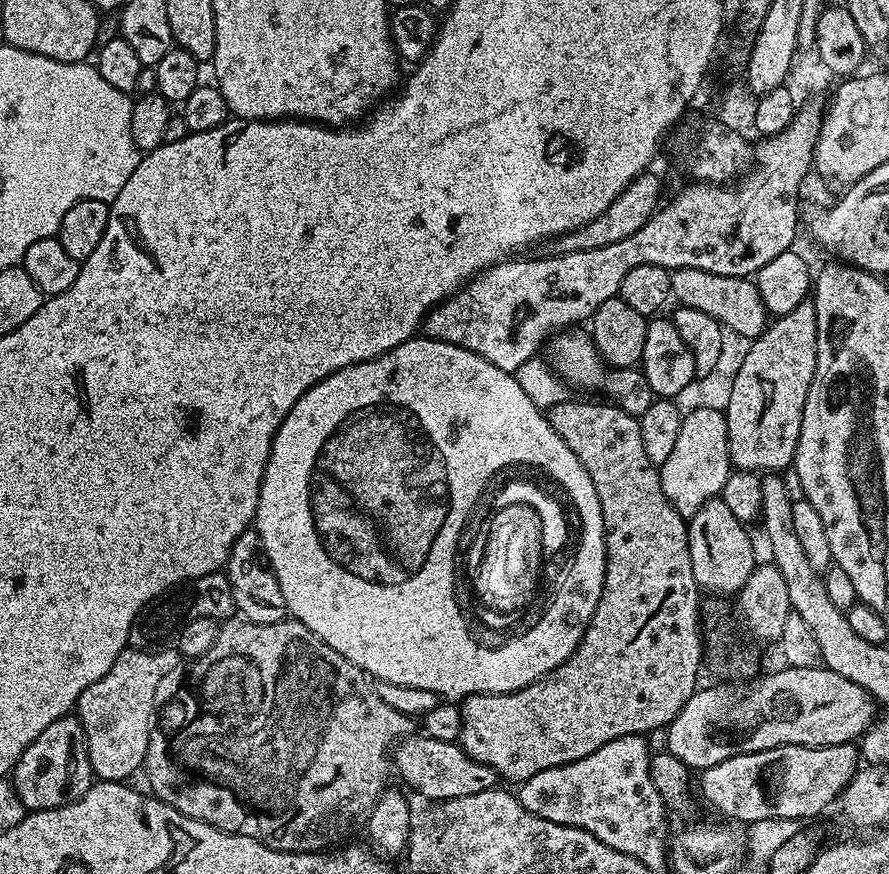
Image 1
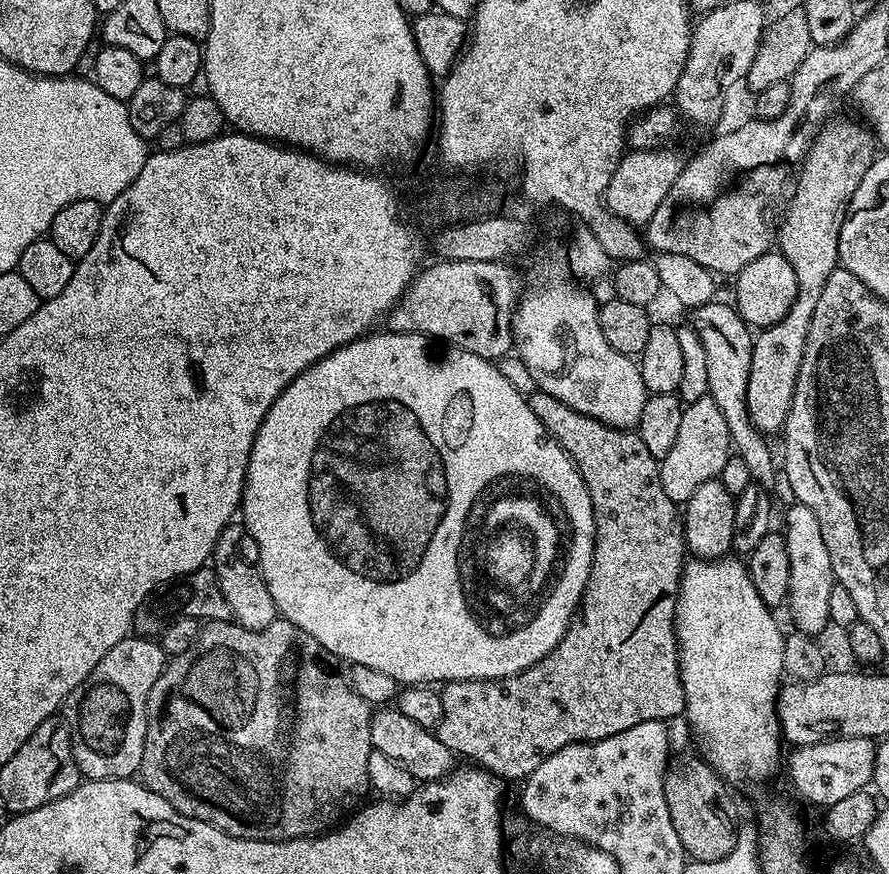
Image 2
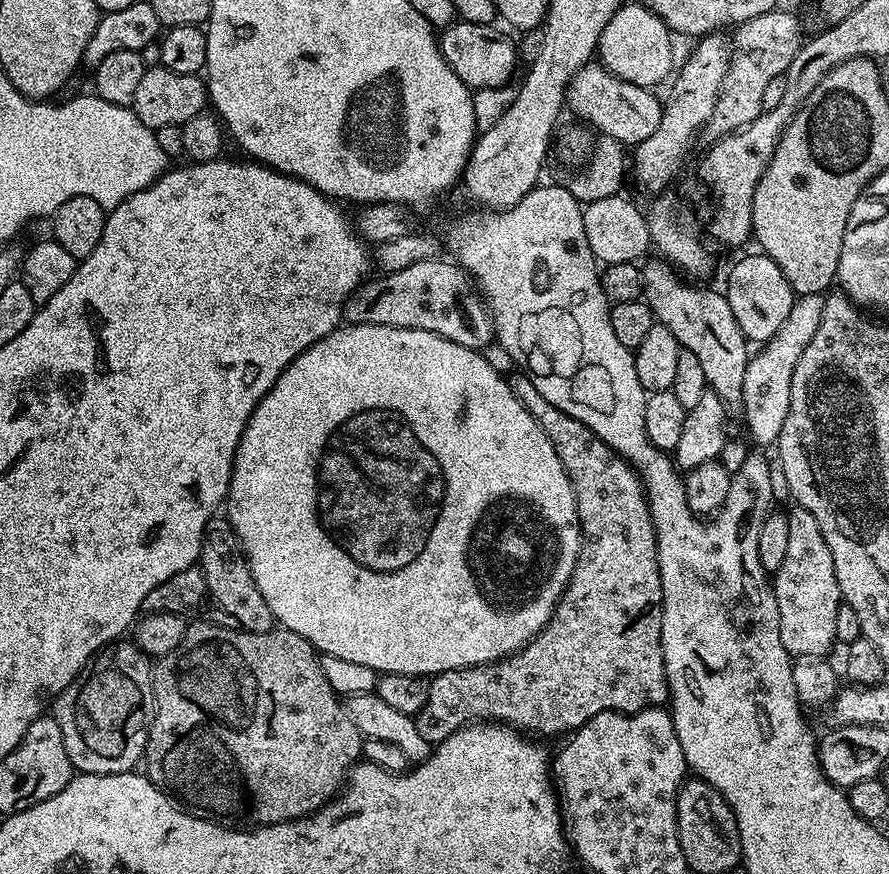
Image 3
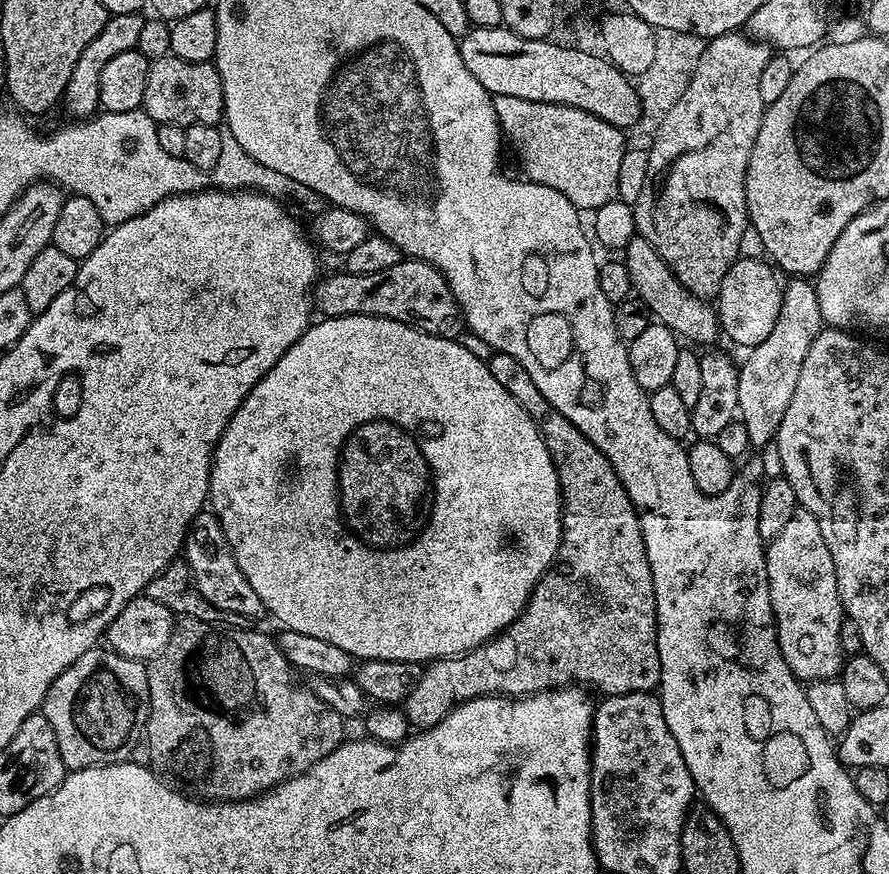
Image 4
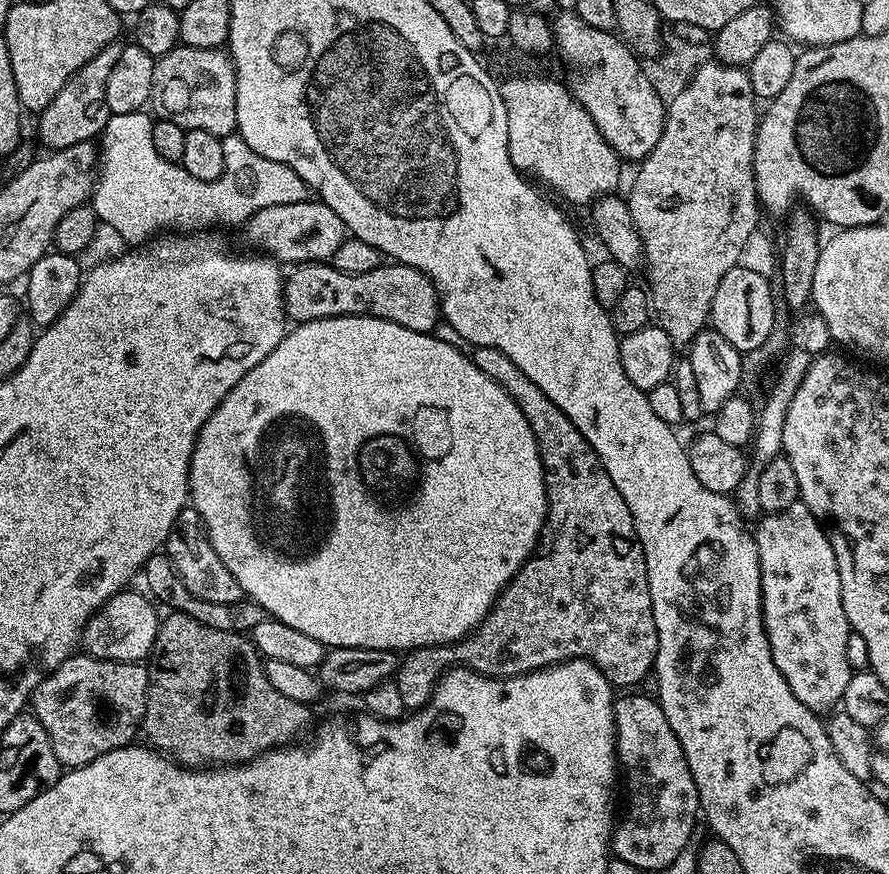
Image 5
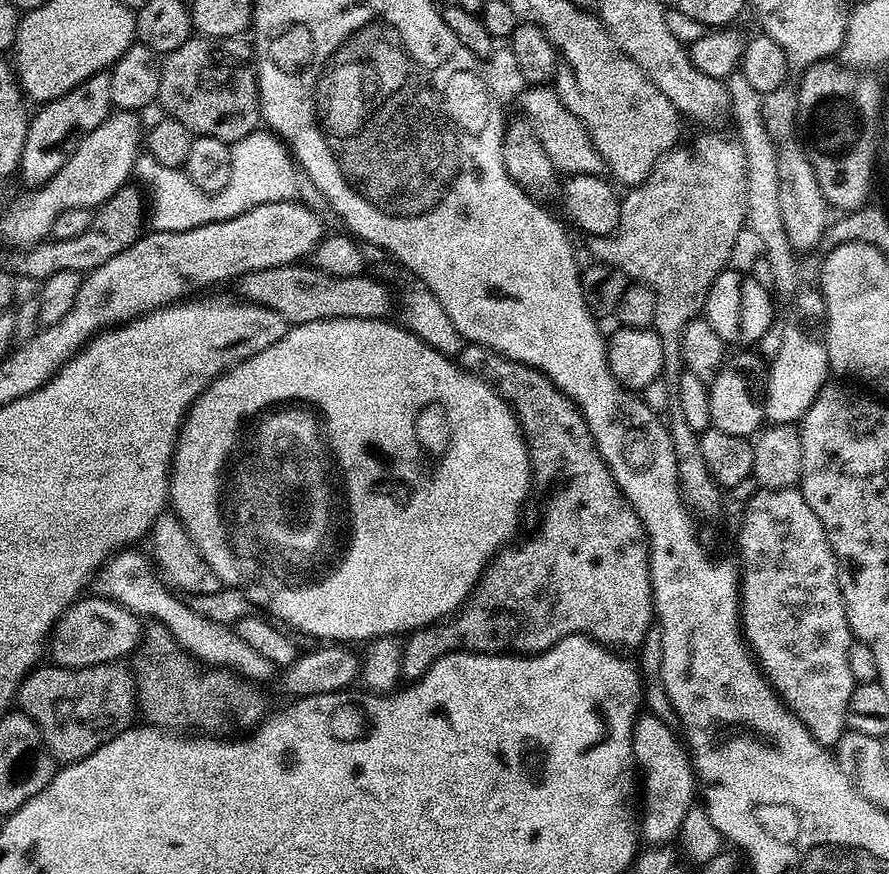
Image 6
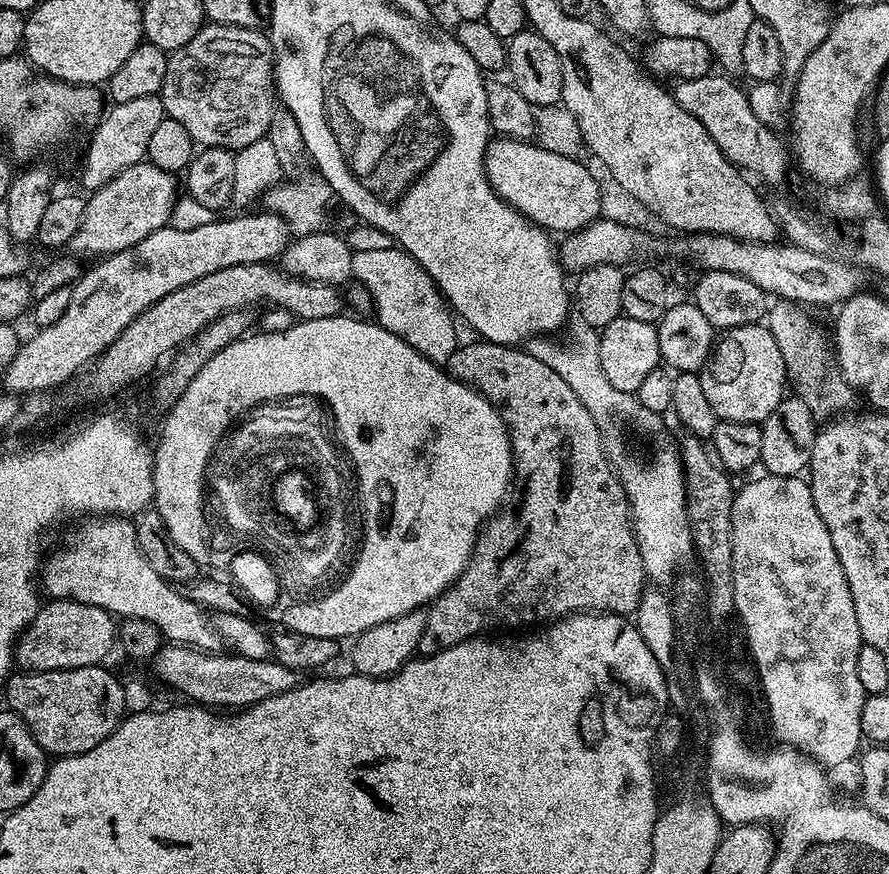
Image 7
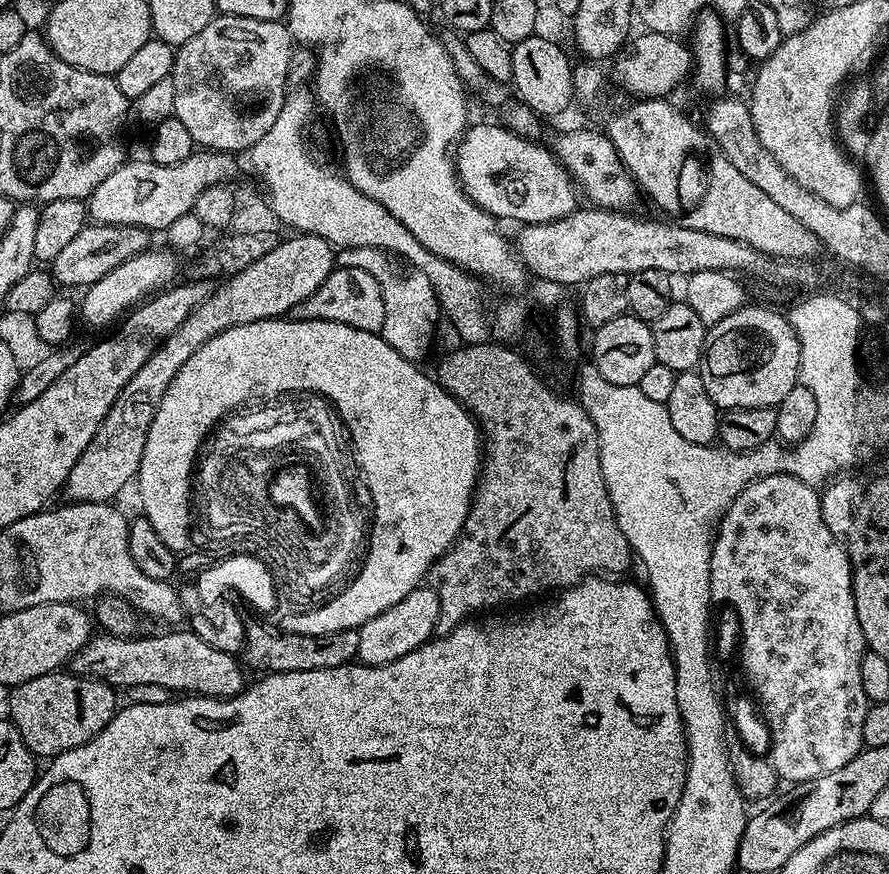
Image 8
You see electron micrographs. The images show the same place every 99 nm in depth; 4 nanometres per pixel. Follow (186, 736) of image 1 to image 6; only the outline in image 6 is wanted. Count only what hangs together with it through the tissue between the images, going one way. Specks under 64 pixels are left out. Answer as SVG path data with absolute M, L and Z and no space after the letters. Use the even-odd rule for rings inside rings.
M155 622L143 625L140 634L140 644L130 657L130 671L136 681L136 703L139 715L154 728L165 730L191 730L205 736L232 738L237 734L251 733L252 729L260 725L266 715L264 696L259 692L253 681L229 672L227 668L215 668L201 664L199 660L188 653L166 630L166 626Z

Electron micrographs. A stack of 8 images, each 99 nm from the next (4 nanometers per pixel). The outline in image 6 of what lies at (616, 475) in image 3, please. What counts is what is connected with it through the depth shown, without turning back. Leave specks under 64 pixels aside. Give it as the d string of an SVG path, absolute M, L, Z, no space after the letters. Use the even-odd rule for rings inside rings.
M471 342L465 343L464 348L458 355L458 363L461 368L468 372L473 372L476 376L488 383L496 393L504 399L512 408L512 413L516 415L516 420L520 424L520 429L524 431L524 440L528 444L528 451L532 457L532 491L530 499L522 513L522 536L524 540L517 539L515 542L505 544L499 552L493 556L492 561L485 568L480 581L474 586L472 593L468 595L466 601L459 612L455 613L447 622L437 622L428 624L424 628L419 628L417 632L411 633L403 641L404 657L402 658L401 677L405 681L420 680L438 658L442 658L451 652L502 652L505 654L535 654L545 652L550 646L557 644L562 638L567 636L590 636L600 644L607 644L613 650L628 650L624 648L636 648L648 636L648 631L654 628L654 605L652 603L652 579L648 569L648 545L650 543L648 533L644 531L644 524L638 518L638 514L630 506L630 502L622 494L622 490L614 482L614 478L608 469L600 451L596 449L596 443L590 432L590 426L584 421L584 416L576 409L576 403L572 401L565 392L546 374L542 374L538 369L523 364L517 360L506 358L498 354L493 348L487 348L481 344Z

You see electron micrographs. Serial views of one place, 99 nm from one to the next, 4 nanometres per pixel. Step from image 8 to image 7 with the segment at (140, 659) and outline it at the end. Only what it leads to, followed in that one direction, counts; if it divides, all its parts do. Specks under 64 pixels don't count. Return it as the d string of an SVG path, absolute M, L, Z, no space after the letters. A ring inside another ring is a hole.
M165 643L151 661L150 667L164 684L188 696L189 701L200 706L215 706L220 710L243 710L266 698L286 694L301 683L301 673L290 666L282 666L274 658L259 660L235 654L204 652L200 648L187 648L184 644Z

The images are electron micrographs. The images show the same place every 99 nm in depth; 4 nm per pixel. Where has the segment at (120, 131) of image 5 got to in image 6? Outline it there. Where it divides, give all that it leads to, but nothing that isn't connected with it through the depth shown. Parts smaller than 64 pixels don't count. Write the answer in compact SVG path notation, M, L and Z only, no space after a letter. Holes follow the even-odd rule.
M257 130L246 134L246 138L231 144L230 162L230 182L226 182L222 190L207 192L198 190L183 168L162 166L162 162L154 162L152 156L141 154L136 160L134 176L150 188L151 227L155 231L192 230L210 223L226 222L264 203L297 199L296 191L300 188L300 180L302 184L302 176L288 145L275 133Z

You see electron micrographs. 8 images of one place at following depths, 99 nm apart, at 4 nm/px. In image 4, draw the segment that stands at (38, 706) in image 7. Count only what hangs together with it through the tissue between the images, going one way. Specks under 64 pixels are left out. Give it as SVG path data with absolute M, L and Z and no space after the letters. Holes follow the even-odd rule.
M107 646L86 650L78 662L74 662L46 690L42 715L50 722L54 738L58 738L58 754L62 754L65 769L93 768L99 764L122 764L136 747L141 747L142 737L148 727L150 714L150 686L148 669L141 661L119 656Z

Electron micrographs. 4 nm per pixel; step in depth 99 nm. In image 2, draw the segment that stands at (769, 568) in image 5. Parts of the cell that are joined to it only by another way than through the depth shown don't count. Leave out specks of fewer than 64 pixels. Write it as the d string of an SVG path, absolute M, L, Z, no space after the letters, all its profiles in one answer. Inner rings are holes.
M794 503L783 509L784 528L782 535L786 542L786 554L790 554L790 586L786 609L792 615L795 631L805 632L815 637L825 627L829 627L830 590L836 585L836 575L830 566L830 553L826 551L826 542L822 538L822 526L818 526L818 518L814 518L814 510L810 506Z

